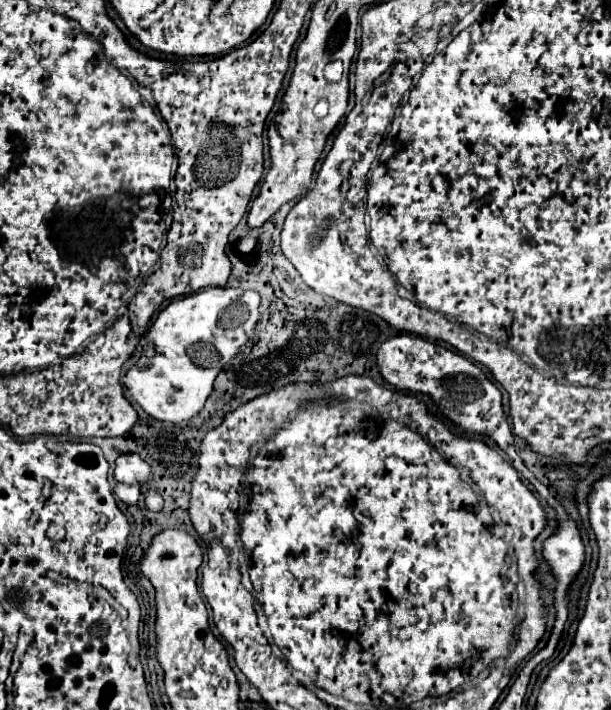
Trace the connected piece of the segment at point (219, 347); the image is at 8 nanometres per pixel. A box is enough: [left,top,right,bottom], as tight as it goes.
[124,287,258,423]

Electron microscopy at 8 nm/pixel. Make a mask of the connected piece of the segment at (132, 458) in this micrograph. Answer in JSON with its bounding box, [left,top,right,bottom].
[114,455,150,485]

